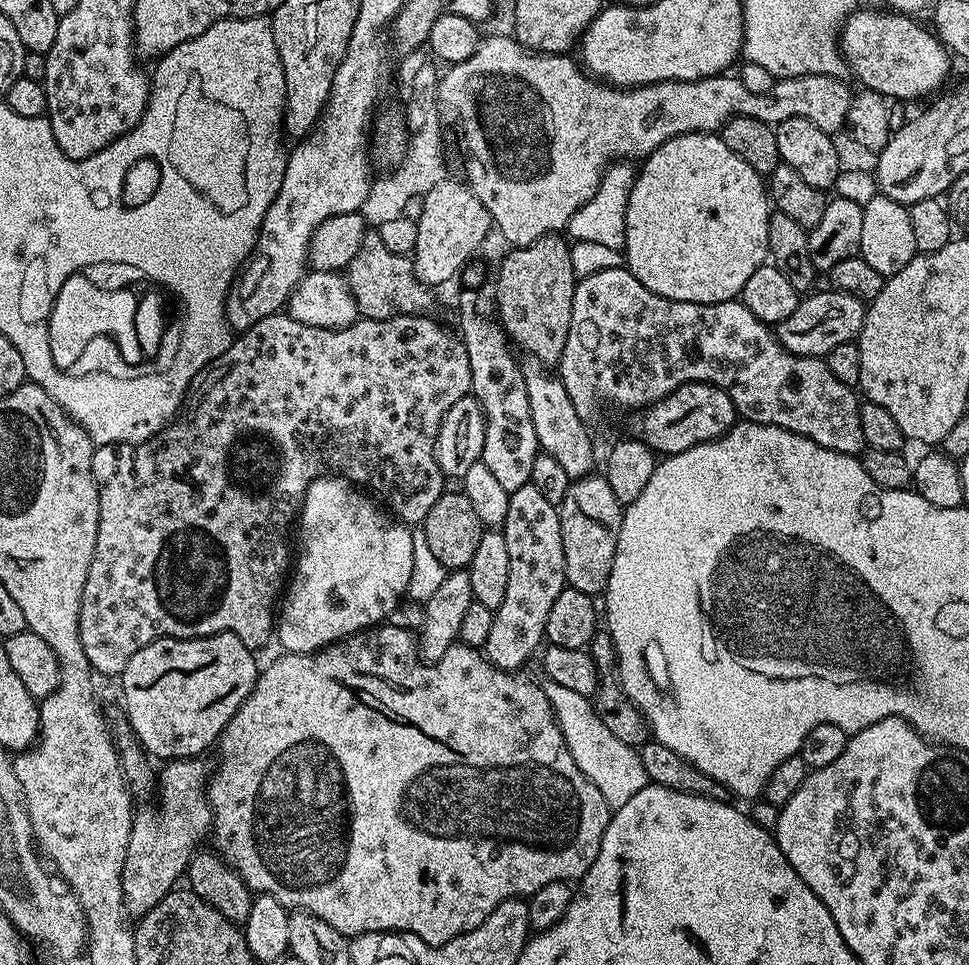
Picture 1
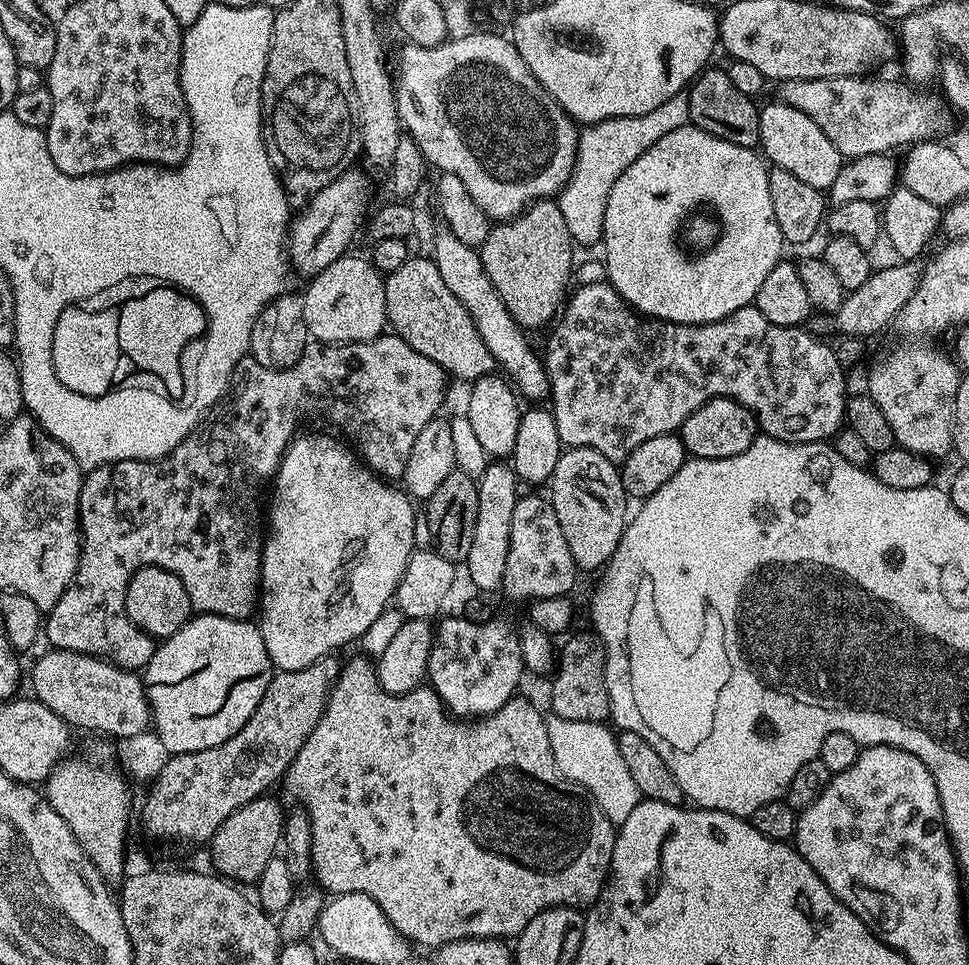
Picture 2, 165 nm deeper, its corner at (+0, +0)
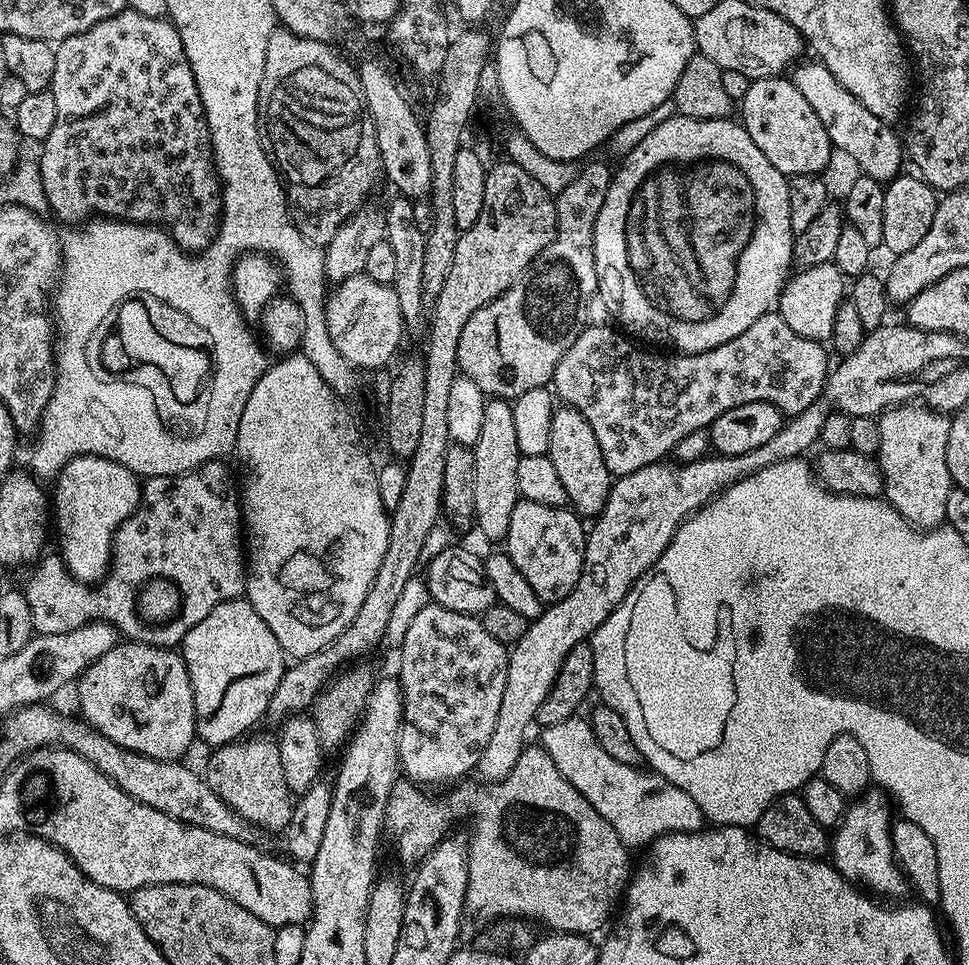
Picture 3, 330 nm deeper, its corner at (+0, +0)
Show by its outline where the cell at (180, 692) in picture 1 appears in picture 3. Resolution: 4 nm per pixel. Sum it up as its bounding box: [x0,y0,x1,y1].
[182,599,286,746]

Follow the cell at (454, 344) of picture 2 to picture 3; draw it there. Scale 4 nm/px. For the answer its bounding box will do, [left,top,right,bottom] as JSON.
[456,159,614,402]

